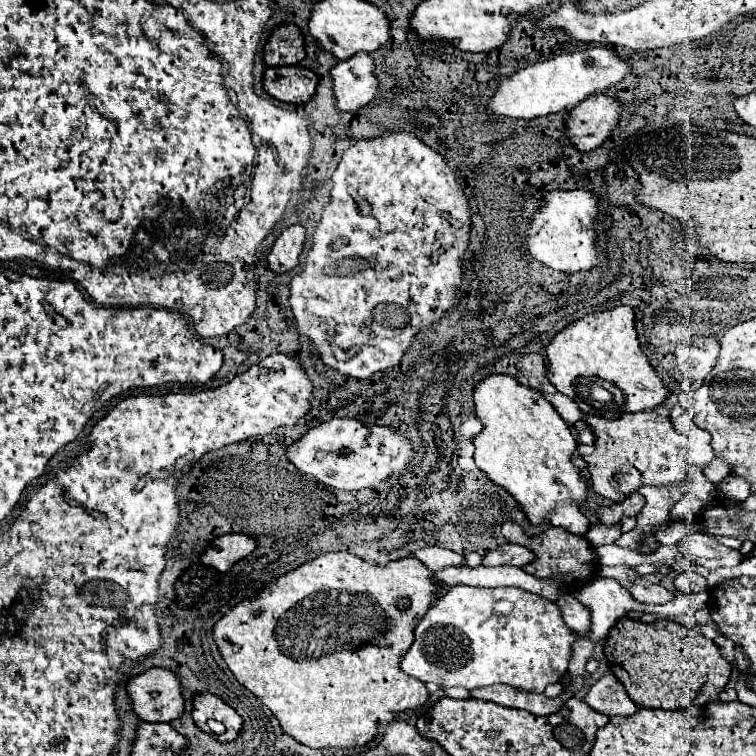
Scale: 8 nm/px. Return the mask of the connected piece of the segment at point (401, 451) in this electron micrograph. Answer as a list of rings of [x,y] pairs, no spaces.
[[[332,419],[310,429],[288,447],[288,459],[308,475],[340,491],[376,489],[392,475],[402,473],[416,457],[412,441],[400,431],[384,425],[366,425],[356,419]]]

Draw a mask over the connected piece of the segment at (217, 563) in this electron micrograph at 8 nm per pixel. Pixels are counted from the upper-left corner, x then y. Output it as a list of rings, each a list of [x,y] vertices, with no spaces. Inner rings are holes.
[[[230,533],[218,537],[202,555],[202,561],[218,571],[230,571],[238,559],[244,559],[258,547],[258,541],[248,535]]]

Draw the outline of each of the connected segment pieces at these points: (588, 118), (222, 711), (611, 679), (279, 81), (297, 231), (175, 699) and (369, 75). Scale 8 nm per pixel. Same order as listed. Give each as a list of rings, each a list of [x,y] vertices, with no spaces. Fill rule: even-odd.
[[[592,95],[570,111],[566,133],[578,151],[600,147],[618,127],[624,105],[616,97]]]
[[[202,693],[202,695],[194,697],[192,715],[194,715],[196,725],[202,731],[208,731],[208,721],[210,719],[220,721],[222,725],[226,725],[226,733],[222,733],[222,735],[214,733],[214,737],[220,739],[220,741],[234,741],[234,739],[240,737],[240,733],[244,729],[242,717],[228,703],[224,703],[220,697],[210,695],[210,693]]]
[[[606,673],[600,681],[596,681],[590,687],[584,701],[594,711],[604,713],[608,717],[614,717],[614,715],[628,717],[638,711],[638,705],[632,699],[628,699],[628,693],[622,687],[622,681],[614,677],[614,673]]]
[[[302,65],[268,67],[264,73],[264,89],[286,103],[304,105],[308,103],[318,87],[320,77]]]
[[[292,225],[284,229],[268,255],[270,269],[276,273],[292,271],[300,263],[304,241],[306,241],[306,229],[302,225]]]
[[[148,669],[128,681],[128,695],[142,721],[174,721],[184,713],[182,679],[170,669]]]
[[[358,53],[346,61],[340,61],[336,67],[332,67],[332,79],[334,79],[334,95],[338,99],[338,107],[342,111],[358,111],[366,107],[378,93],[378,77],[374,75],[374,61],[366,53]]]

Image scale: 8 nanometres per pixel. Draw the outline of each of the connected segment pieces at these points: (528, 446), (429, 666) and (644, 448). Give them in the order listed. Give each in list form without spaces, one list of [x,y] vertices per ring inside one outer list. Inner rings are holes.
[[[490,375],[474,391],[476,417],[484,423],[484,431],[474,437],[476,447],[476,467],[486,473],[486,477],[498,487],[506,489],[526,519],[532,525],[548,523],[552,527],[562,527],[574,535],[586,535],[590,521],[580,511],[588,497],[588,485],[580,473],[580,467],[574,465],[574,453],[578,451],[578,441],[572,437],[570,427],[562,421],[558,411],[542,397],[540,391],[520,385],[514,377]]]
[[[452,587],[444,597],[438,599],[438,603],[434,607],[430,607],[430,611],[424,615],[422,623],[418,623],[418,627],[414,629],[414,643],[410,647],[410,651],[402,657],[400,661],[400,667],[406,675],[410,677],[416,677],[424,683],[436,683],[438,687],[464,687],[464,689],[480,689],[480,687],[490,687],[490,685],[498,685],[498,683],[504,683],[504,685],[510,685],[514,689],[520,689],[520,691],[530,691],[530,693],[544,693],[544,689],[552,683],[562,683],[562,677],[568,673],[568,663],[570,663],[570,657],[572,657],[572,645],[576,641],[576,635],[574,631],[564,623],[562,619],[562,611],[560,607],[554,603],[554,601],[548,601],[548,599],[542,599],[538,595],[532,595],[532,593],[526,593],[518,587],[496,587],[496,589],[490,589],[490,587]]]
[[[642,411],[628,413],[614,421],[594,415],[584,415],[584,419],[596,435],[594,453],[584,457],[596,495],[618,503],[636,493],[642,485],[674,487],[686,481],[688,463],[680,451],[680,433],[668,417],[660,417],[656,411]]]

